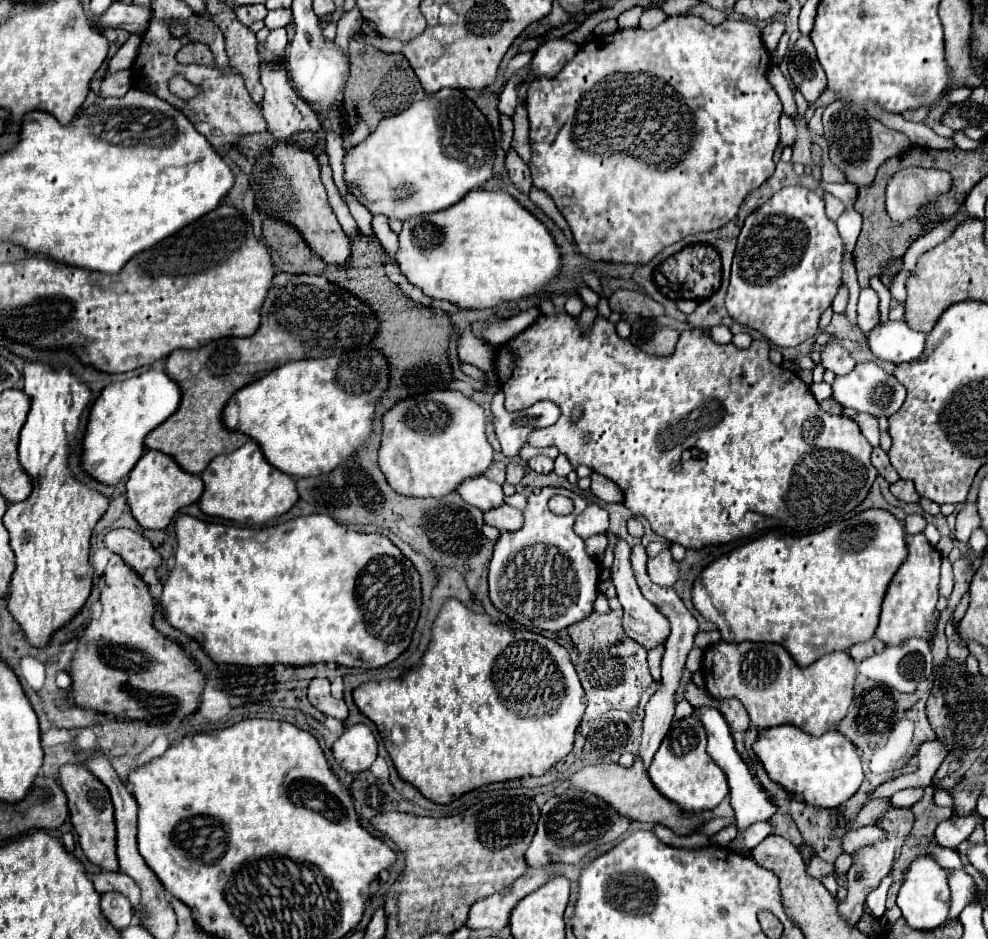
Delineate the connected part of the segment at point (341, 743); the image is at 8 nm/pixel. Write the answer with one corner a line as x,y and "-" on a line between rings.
355,724
347,728
333,744
333,756
349,772
367,770
377,758
377,740
369,726

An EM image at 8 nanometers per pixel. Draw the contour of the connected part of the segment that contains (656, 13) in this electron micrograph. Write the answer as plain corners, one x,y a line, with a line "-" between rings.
655,8
655,10
645,10
643,16
641,16
641,24
639,24
639,26
641,26
641,28
655,28
655,26
661,24
665,18
667,18
667,16
665,16
661,10
657,10
657,8

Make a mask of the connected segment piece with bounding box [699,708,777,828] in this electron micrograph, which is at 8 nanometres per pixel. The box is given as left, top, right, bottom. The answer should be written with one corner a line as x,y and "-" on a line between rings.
703,708
699,710
701,712
701,722
707,730
707,736
709,736
709,742
707,742
707,752
709,756
719,764
719,768
725,772
727,780
729,780
729,788
731,788
731,806
735,810
735,818
737,818
737,828
747,828
749,824
757,822
757,820
769,820
775,812
777,812
777,806
773,804
773,796
761,786
755,782
755,776
753,772
749,770
749,766
745,764
745,760
739,756
739,752
735,750
735,744
733,744
733,738
729,734
729,726
725,722
725,718
715,712
715,708

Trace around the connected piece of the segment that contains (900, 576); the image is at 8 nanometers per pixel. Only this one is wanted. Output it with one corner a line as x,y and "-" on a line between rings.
923,532
907,536
905,542
909,554
887,586
887,594
883,600
879,626
875,634
885,644
899,644
907,638
927,638
927,618
935,612
935,604
939,598
941,554
927,542

